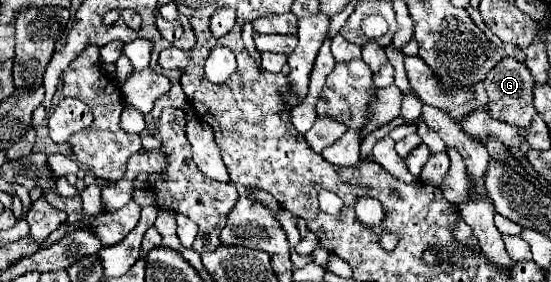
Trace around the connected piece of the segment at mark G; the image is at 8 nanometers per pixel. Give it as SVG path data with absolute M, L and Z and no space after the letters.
M505 56L487 76L485 76L485 90L487 90L487 110L497 118L499 122L517 126L519 130L527 130L531 124L531 118L535 116L533 110L533 78L523 62L517 62L515 58Z

